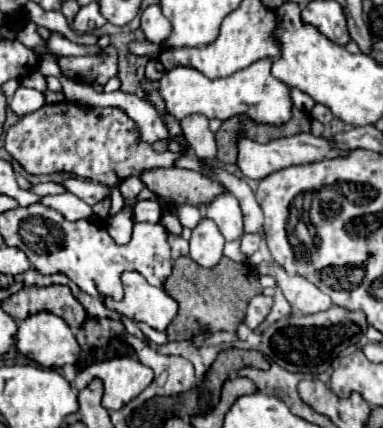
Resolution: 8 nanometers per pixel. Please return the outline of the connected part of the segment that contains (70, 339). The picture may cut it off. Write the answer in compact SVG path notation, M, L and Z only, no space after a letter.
M40 311L36 315L30 315L18 325L18 351L26 355L28 359L34 359L36 363L44 367L62 367L66 363L76 363L80 345L72 333L72 329L66 325L66 321L50 311Z

